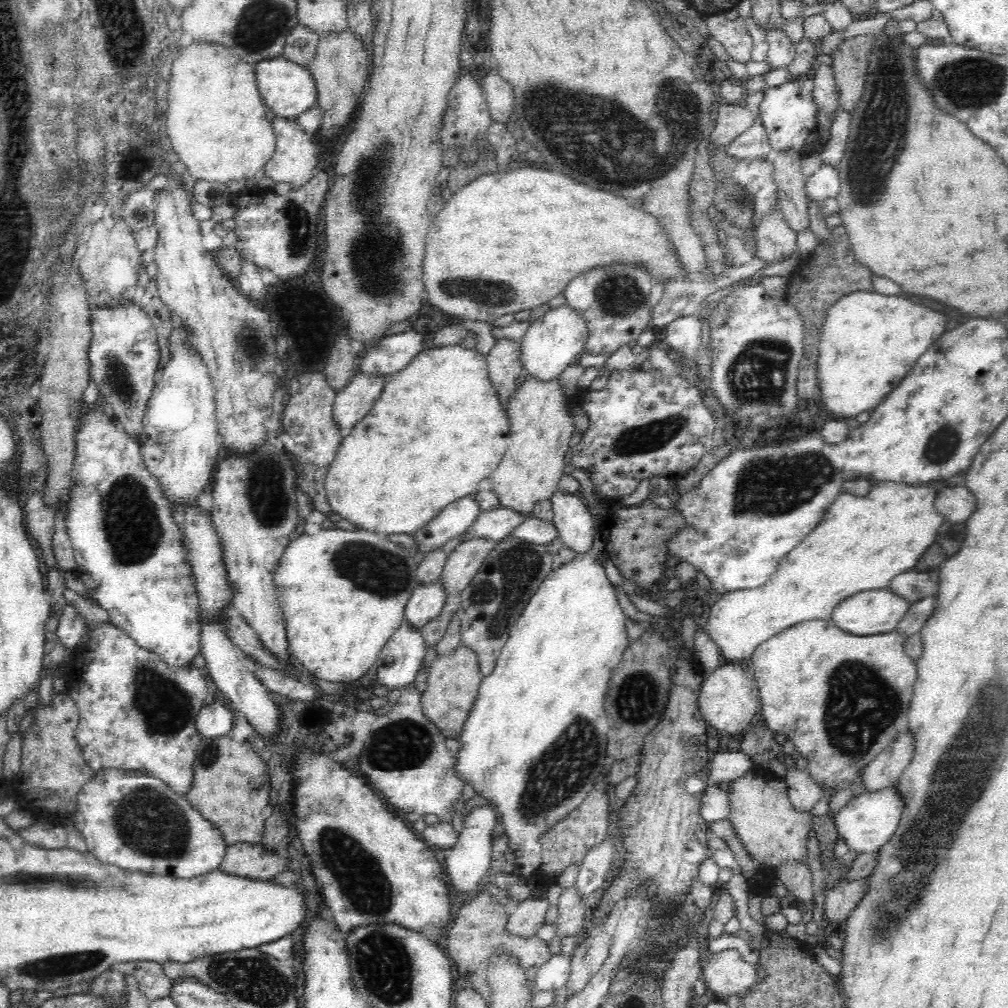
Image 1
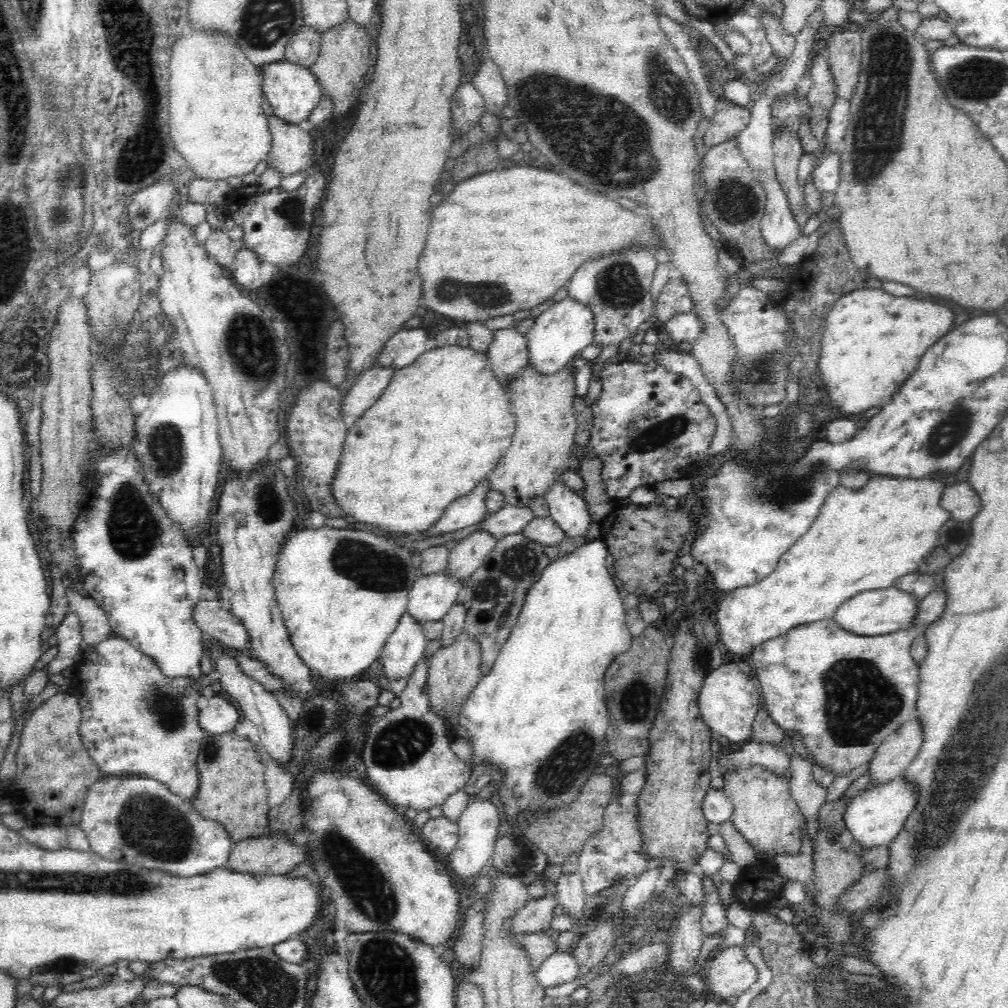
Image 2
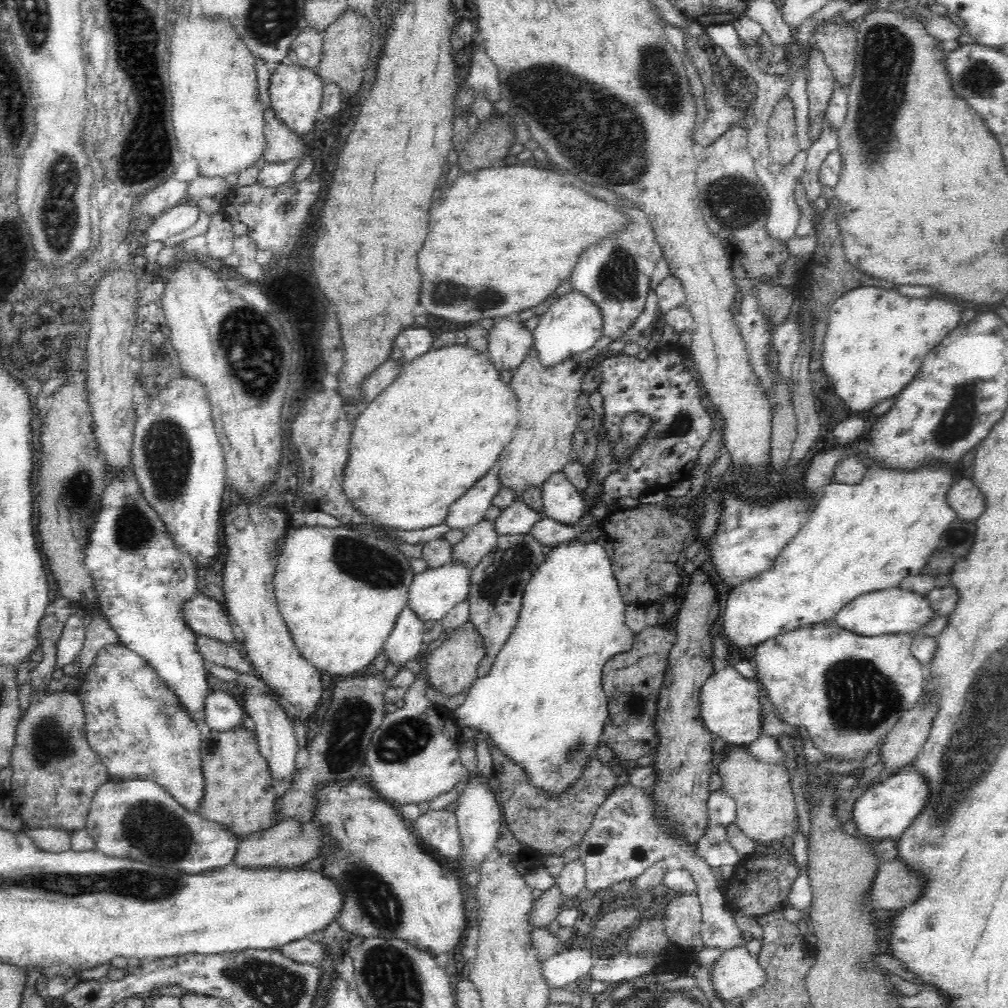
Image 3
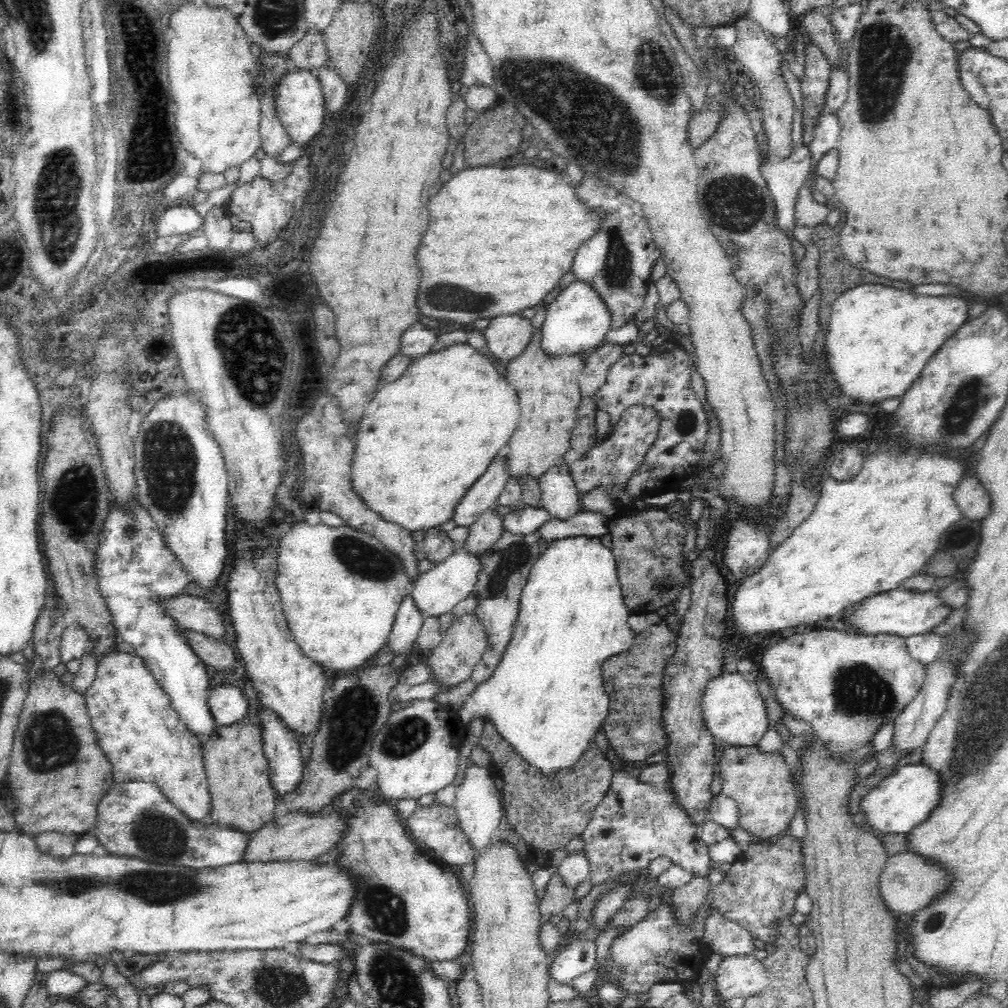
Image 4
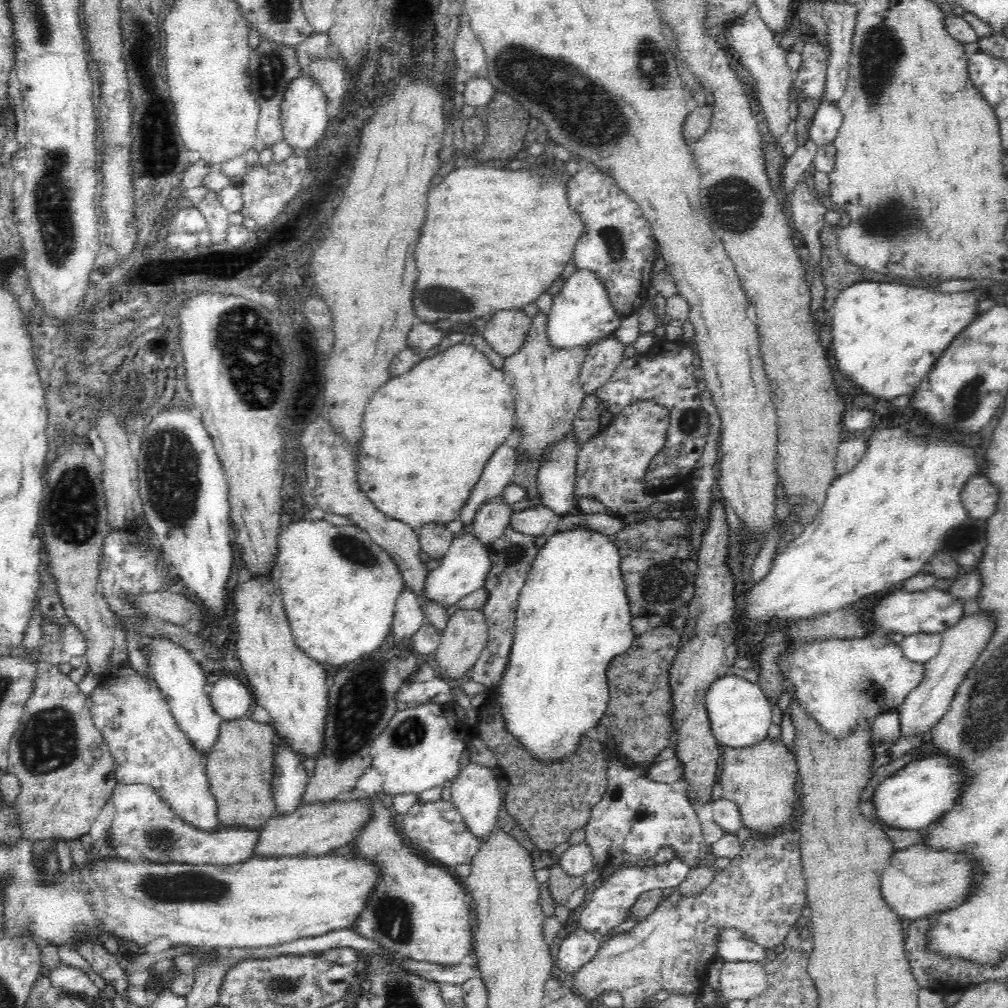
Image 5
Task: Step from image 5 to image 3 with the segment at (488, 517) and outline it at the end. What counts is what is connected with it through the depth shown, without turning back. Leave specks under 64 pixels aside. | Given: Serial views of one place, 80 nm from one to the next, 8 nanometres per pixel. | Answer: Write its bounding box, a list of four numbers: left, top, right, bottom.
[452,520,499,570]

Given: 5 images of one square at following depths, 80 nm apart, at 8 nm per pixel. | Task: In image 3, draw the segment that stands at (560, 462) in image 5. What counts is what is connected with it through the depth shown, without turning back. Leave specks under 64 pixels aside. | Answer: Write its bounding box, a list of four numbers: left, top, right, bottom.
[541,469,586,524]

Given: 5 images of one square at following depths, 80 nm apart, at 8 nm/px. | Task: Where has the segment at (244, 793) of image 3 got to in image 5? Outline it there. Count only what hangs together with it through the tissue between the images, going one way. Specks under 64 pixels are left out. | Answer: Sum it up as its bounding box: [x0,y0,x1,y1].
[205,715,277,829]

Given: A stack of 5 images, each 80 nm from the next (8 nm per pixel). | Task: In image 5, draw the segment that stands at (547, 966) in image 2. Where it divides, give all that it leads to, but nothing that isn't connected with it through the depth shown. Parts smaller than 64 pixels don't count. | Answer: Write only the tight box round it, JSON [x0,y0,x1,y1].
[556,928,599,974]

